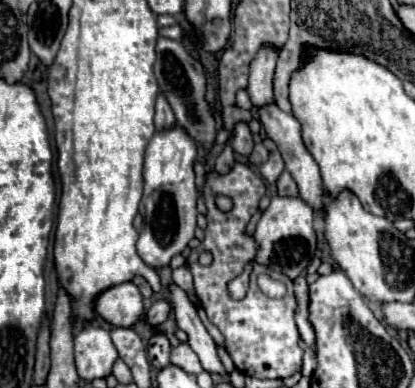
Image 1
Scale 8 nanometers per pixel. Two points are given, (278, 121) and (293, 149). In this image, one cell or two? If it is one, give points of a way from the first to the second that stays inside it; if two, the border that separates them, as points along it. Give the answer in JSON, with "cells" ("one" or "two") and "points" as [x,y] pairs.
{"cells":"one","points":[[280,136]]}

